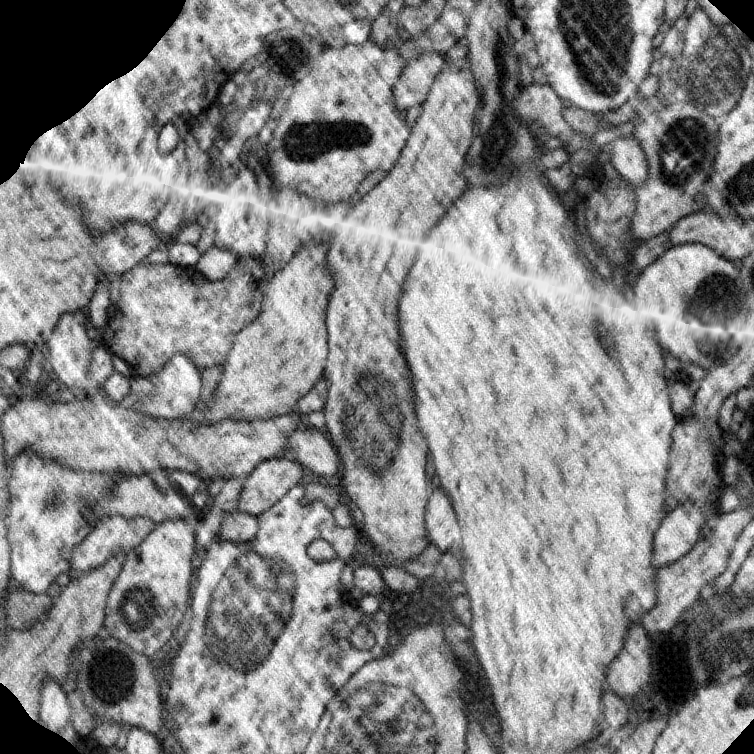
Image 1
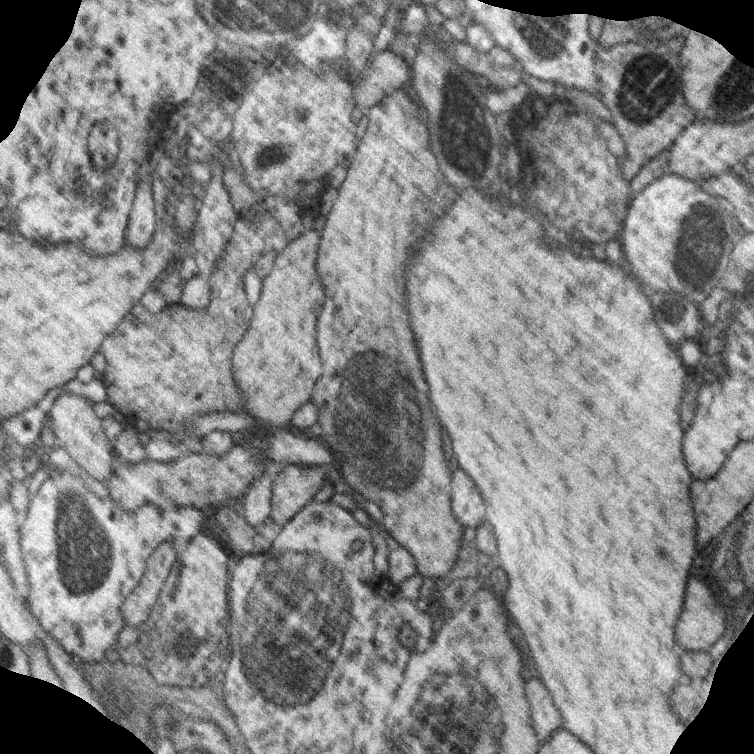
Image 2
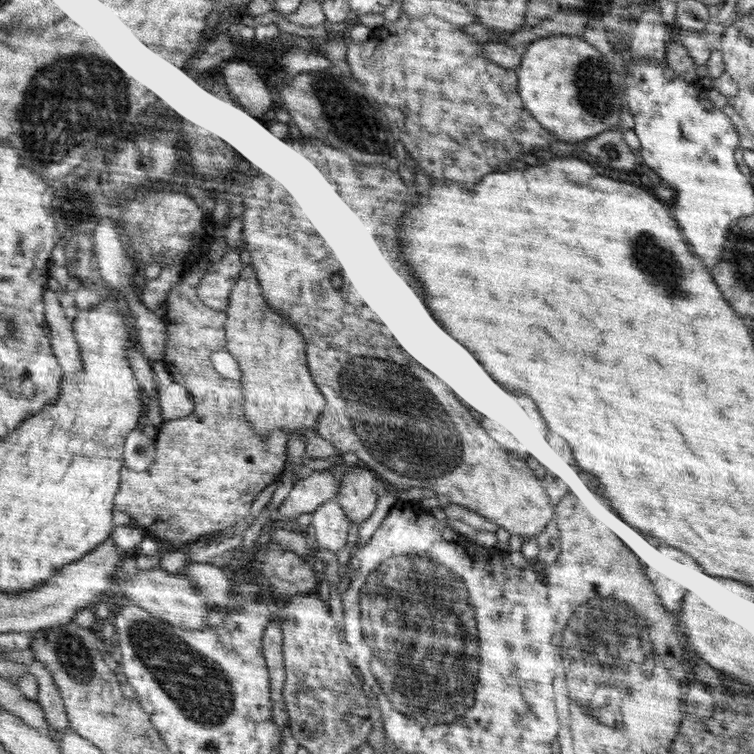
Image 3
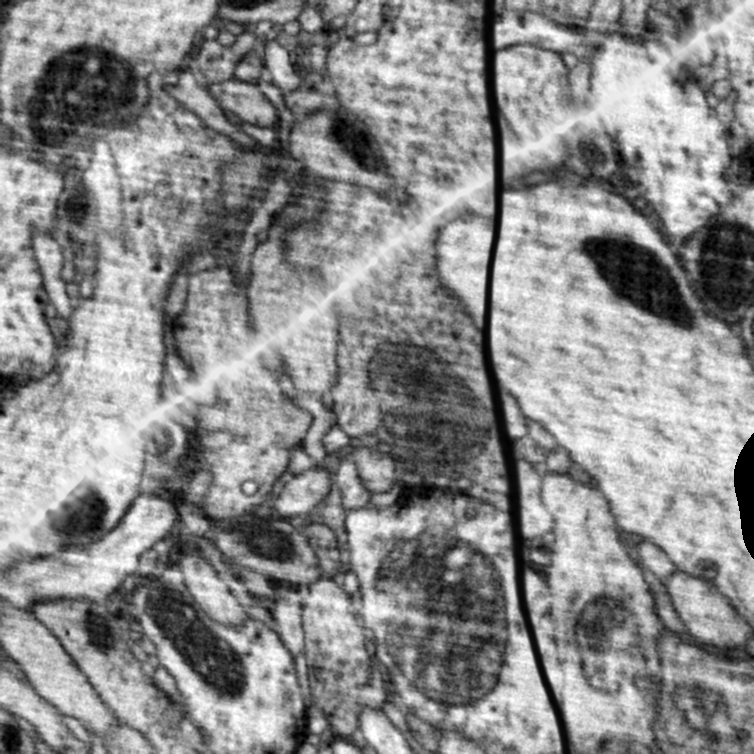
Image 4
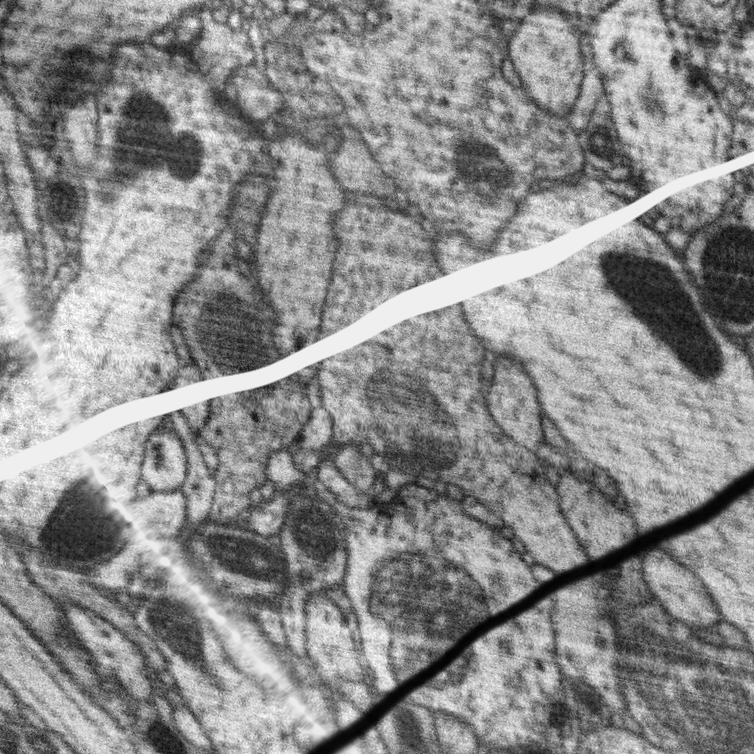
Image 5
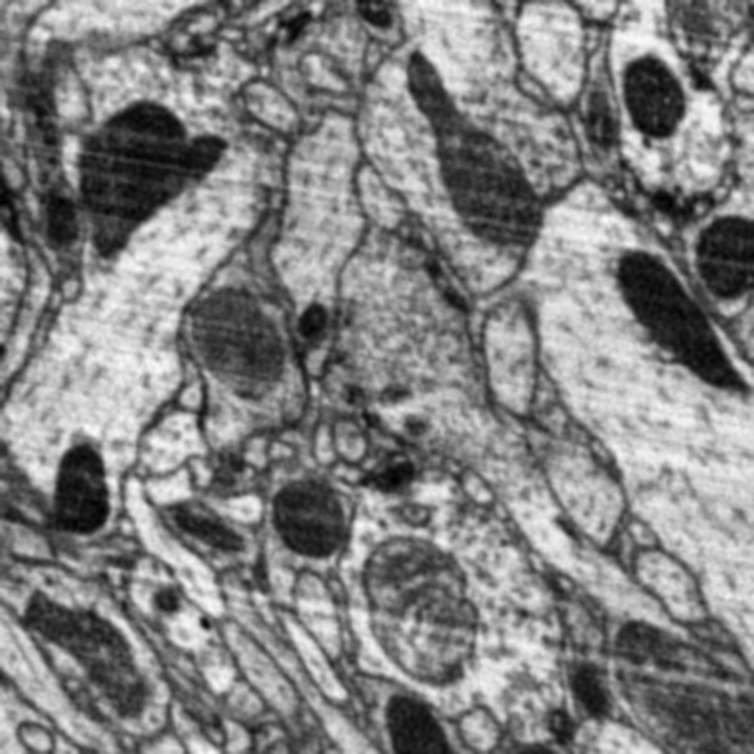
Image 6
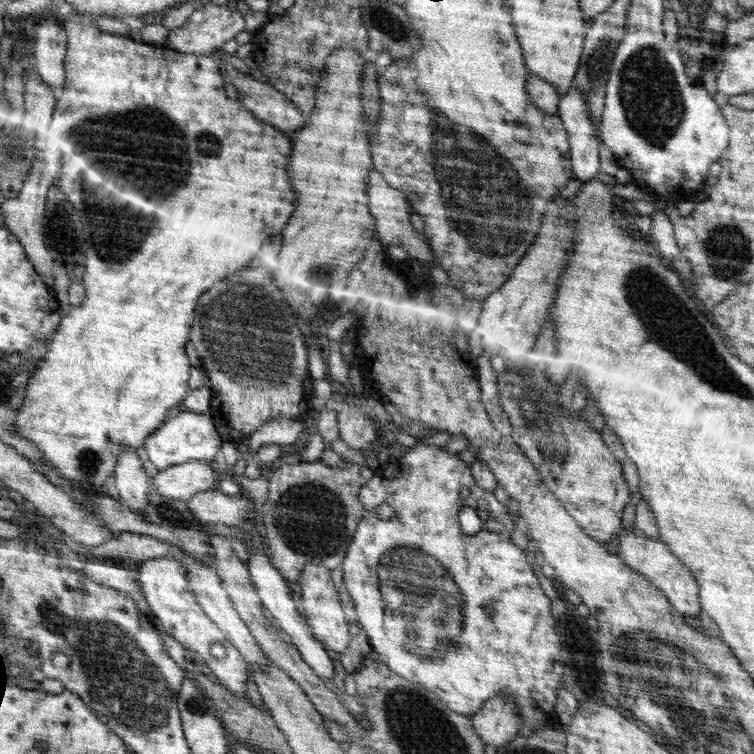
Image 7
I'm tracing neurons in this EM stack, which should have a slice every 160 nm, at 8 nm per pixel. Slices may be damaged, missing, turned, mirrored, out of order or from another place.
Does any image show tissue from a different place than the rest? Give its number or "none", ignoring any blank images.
none

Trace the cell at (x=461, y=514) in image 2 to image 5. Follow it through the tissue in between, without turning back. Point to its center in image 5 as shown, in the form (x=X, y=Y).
(x=513, y=404)

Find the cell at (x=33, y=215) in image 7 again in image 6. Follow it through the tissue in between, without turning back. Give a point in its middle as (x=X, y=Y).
(x=13, y=358)

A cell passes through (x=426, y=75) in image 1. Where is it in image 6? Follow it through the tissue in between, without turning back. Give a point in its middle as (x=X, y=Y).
(x=269, y=106)

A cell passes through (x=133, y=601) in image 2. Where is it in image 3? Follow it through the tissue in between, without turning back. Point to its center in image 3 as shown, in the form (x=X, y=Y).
(x=272, y=644)

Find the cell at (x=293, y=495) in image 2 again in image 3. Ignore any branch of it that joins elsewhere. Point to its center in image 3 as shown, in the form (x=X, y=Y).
(x=358, y=493)

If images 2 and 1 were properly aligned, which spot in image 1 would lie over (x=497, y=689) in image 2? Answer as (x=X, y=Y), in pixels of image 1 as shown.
(x=439, y=707)

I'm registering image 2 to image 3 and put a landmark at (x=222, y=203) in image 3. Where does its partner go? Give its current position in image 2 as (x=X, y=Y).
(x=347, y=144)

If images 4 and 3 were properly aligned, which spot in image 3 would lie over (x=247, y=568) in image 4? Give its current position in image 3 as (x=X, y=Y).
(x=228, y=582)

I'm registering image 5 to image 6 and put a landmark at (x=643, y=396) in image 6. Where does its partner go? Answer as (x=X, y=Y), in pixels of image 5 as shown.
(x=653, y=414)

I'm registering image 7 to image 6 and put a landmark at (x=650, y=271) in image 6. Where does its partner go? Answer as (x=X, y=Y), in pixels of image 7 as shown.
(x=644, y=268)

